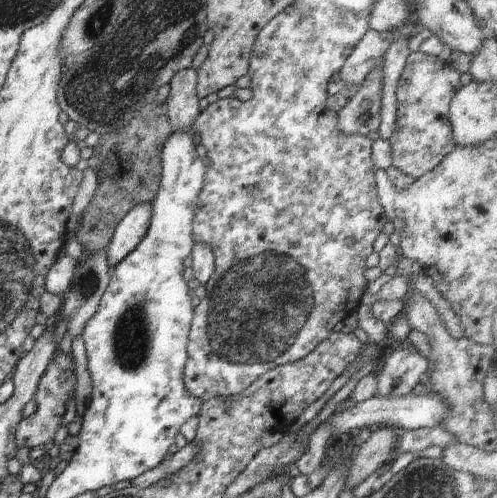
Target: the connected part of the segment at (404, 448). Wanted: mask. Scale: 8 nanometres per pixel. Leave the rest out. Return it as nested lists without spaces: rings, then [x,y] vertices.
[[[438,426],[432,428],[422,427],[404,432],[396,429],[393,432],[397,434],[397,446],[401,453],[420,452],[430,448],[430,446],[444,448],[450,443],[458,443],[452,434]]]

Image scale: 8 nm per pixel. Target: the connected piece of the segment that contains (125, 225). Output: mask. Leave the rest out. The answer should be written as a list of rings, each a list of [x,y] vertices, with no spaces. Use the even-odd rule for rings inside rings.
[[[148,201],[135,204],[124,215],[106,248],[112,268],[142,242],[150,226],[152,211],[151,202]]]

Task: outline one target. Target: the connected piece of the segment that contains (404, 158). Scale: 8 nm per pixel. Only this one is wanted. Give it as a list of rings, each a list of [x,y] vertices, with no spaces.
[[[420,51],[408,55],[396,85],[396,130],[390,137],[393,165],[402,174],[415,179],[423,177],[457,147],[449,119],[449,104],[462,86],[461,73],[448,62]]]

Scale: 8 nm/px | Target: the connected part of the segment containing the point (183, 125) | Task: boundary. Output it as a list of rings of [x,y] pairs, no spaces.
[[[193,67],[178,71],[169,82],[170,92],[165,102],[174,131],[192,129],[191,126],[201,111],[195,88],[197,70]]]

